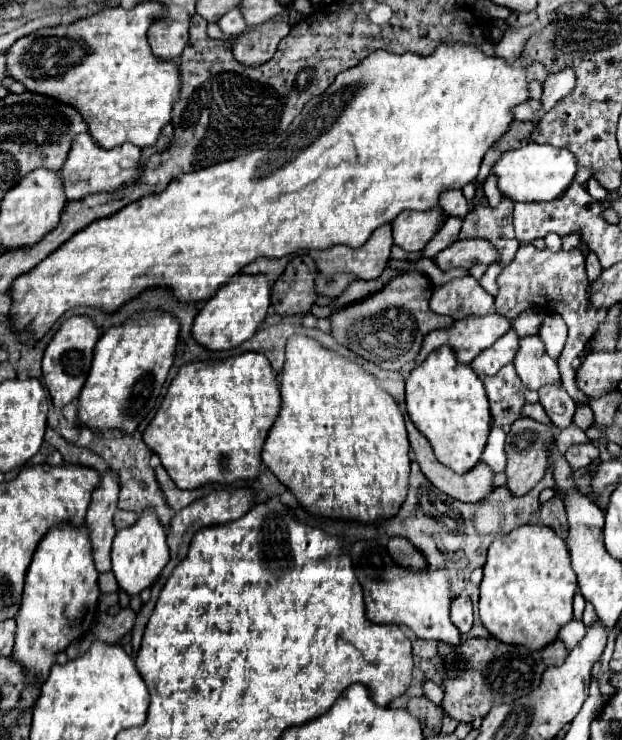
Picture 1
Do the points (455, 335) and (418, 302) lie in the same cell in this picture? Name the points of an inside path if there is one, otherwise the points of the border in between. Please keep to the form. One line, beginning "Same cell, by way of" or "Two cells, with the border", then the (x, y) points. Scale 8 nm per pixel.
Two cells, with the border (410, 368), (411, 363), (415, 359), (417, 359), (418, 354), (420, 353), (424, 338), (430, 332), (449, 328), (455, 321)

